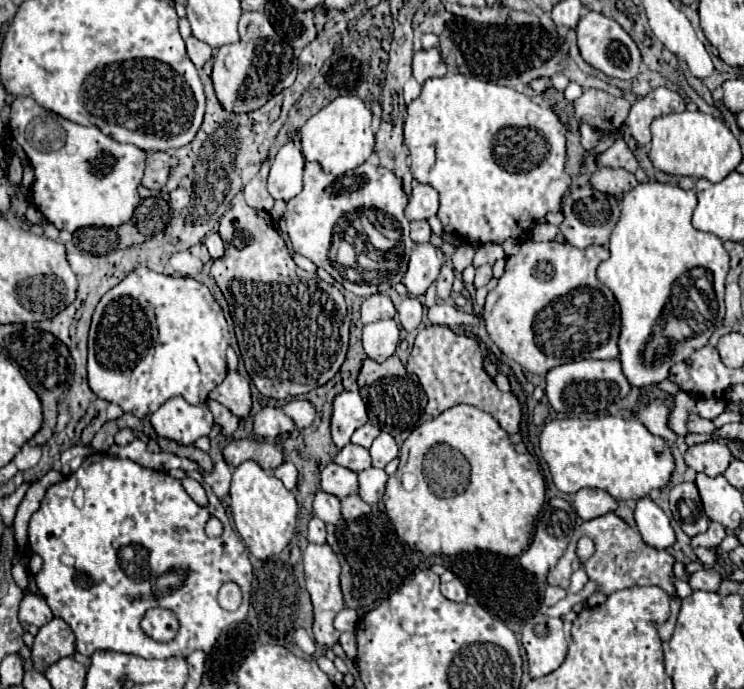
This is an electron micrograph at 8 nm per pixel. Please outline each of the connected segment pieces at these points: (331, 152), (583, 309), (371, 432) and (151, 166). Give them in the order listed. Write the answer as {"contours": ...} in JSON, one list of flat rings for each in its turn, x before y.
{"contours":[[[338,96,316,112,300,130,302,154,308,162,318,162,324,172,344,174,364,164,374,152,374,132,370,130,372,112,358,96]],[[526,240,520,252,506,260,506,272,498,286,490,290,482,312,494,344,522,368,544,376,550,368,584,358,618,358,620,336,620,306,614,294,596,278,596,268,608,258,606,246,590,246,578,250,568,242,534,242]],[[364,424,362,428,358,428,358,430,352,434,352,444,370,448,370,444,374,442,374,438,376,438,378,434,380,434,380,428,376,428,376,426,372,426,372,424]],[[156,152,146,158,146,172,142,178,142,186,160,192,160,188,166,186,172,166,176,166,176,156,168,152]]]}

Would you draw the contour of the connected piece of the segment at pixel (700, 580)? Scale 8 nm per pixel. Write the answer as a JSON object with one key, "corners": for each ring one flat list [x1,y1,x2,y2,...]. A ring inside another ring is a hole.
{"corners":[[704,568,700,572,694,572,690,578,690,586,694,590,706,590,706,592,718,592,720,582,722,580,714,568]]}

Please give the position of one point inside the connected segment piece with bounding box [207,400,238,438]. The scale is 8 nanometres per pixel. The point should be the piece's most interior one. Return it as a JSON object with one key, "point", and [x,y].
{"point":[223,417]}

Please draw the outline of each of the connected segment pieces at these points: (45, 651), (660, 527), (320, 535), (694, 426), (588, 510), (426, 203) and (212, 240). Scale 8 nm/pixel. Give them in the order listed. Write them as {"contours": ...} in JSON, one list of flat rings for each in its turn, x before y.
{"contours":[[[54,618,36,634,36,640,32,644,32,666,38,672,44,672,60,658,74,656,74,652,76,636,72,634,72,628,62,618]],[[650,498,638,500,634,518,636,518,636,526,642,534,642,540,648,546,652,546,656,550,666,550,676,542,676,536,674,536,668,516]],[[316,516,310,520,310,526,308,526,308,542,326,544,326,524]],[[692,412,690,416,688,416,688,432,690,434,710,434,710,432,714,432,714,422,712,420,708,420,708,418,702,418,702,416,698,416,696,412]],[[582,488,574,494,572,506,582,520,592,520,592,518,598,518,602,514,614,512,618,502,610,494,606,494,604,490]],[[418,184,412,188,406,218,408,220,428,220,438,212,438,192,428,184]],[[214,232,214,234,206,236,204,244,206,244,206,248,208,248,208,252,210,252,210,256,212,256,214,260,216,260,216,258,220,258,220,256,224,254,224,244,222,244,222,238,220,238,220,234,218,234,218,232]]]}

